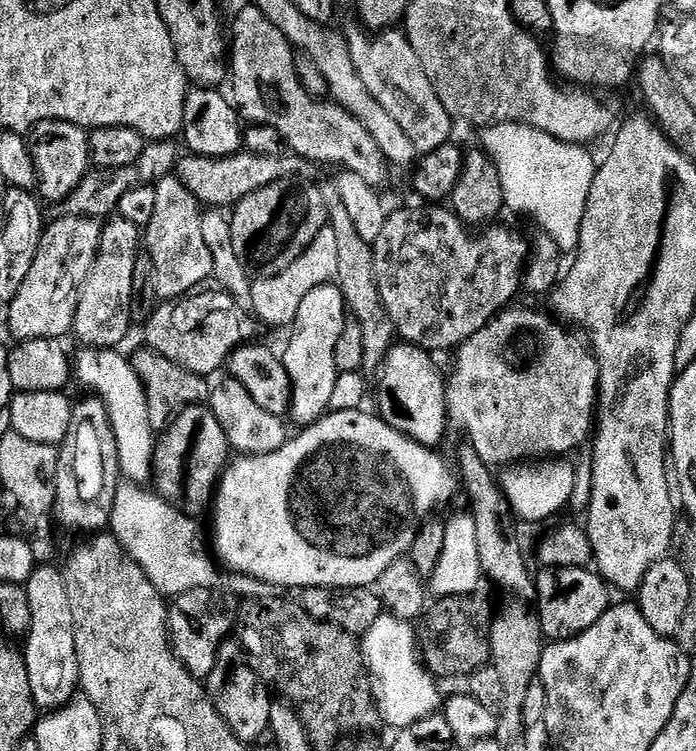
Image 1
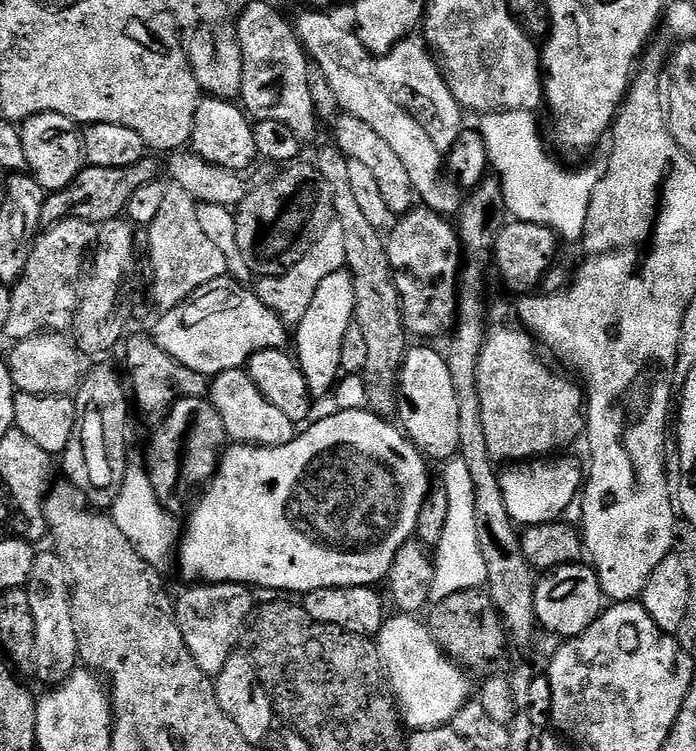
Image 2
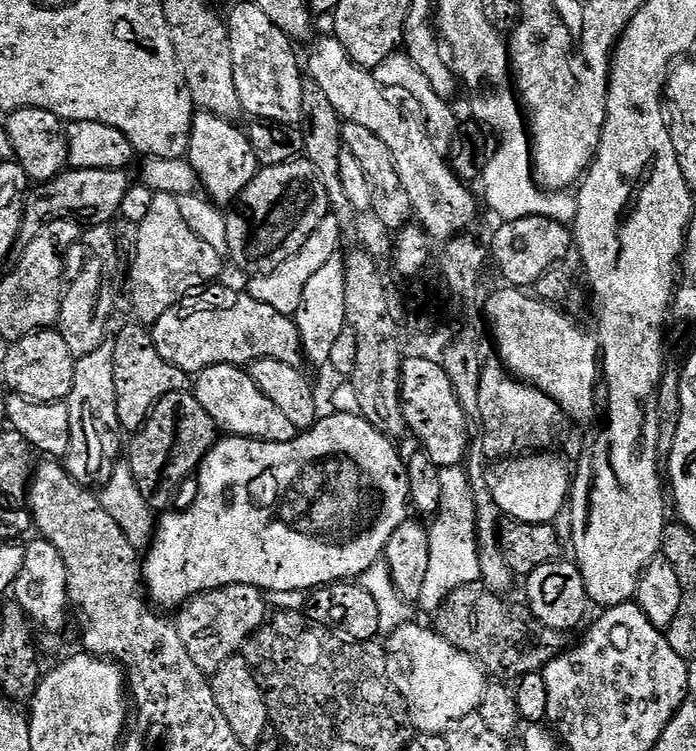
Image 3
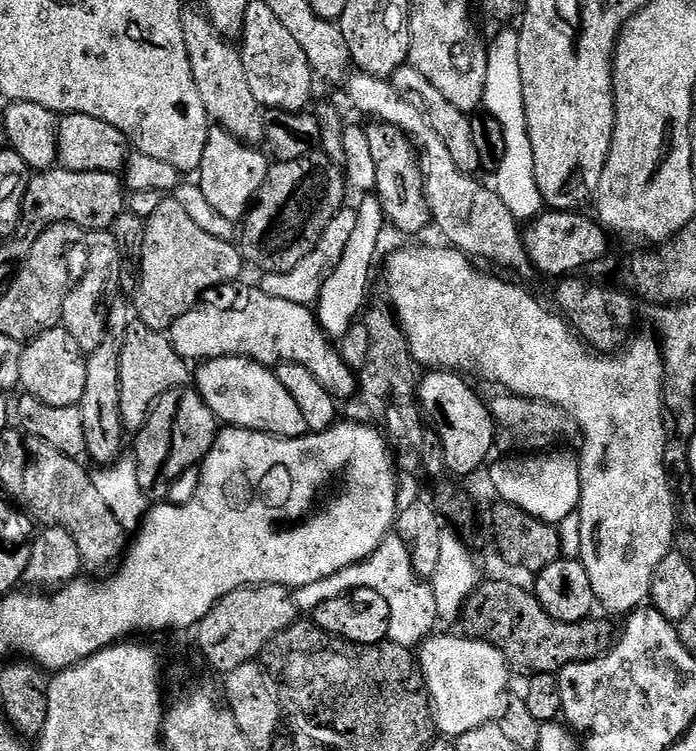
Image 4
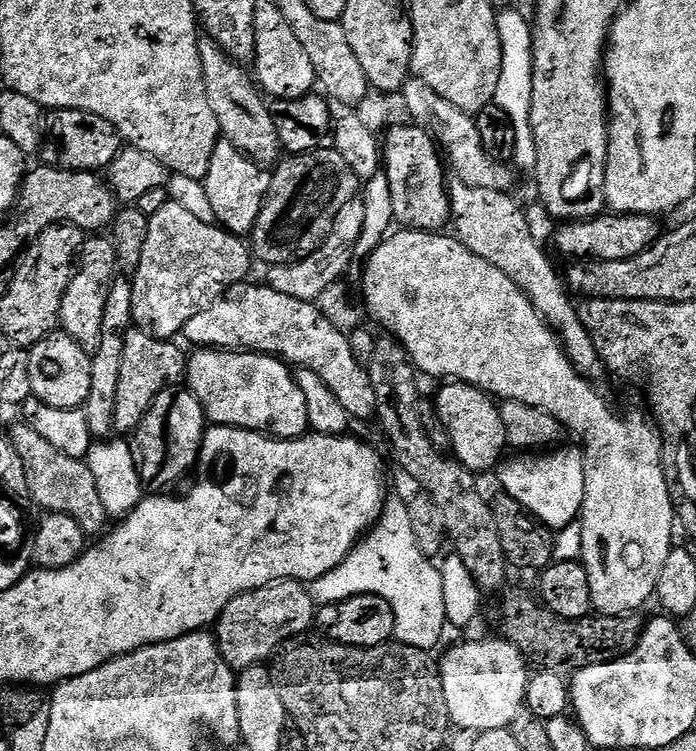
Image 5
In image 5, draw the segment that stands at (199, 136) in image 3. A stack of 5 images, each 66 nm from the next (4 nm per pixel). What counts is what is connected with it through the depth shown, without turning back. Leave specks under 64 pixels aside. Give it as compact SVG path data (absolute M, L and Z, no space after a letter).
M217 143L210 158L208 172L202 181L206 197L209 198L210 206L216 215L215 223L234 236L247 237L264 205L269 179L269 173L261 165L255 164L249 156L243 156L233 144Z

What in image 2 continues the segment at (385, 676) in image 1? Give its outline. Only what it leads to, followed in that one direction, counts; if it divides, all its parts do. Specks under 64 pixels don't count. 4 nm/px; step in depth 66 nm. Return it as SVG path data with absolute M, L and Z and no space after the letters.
M412 614L389 615L380 628L378 647L383 671L386 673L386 680L392 683L391 695L394 697L400 714L400 719L409 729L419 730L421 728L443 728L451 725L455 716L469 703L468 676L460 664L443 651L440 644L433 639L429 631L429 625L422 619Z

